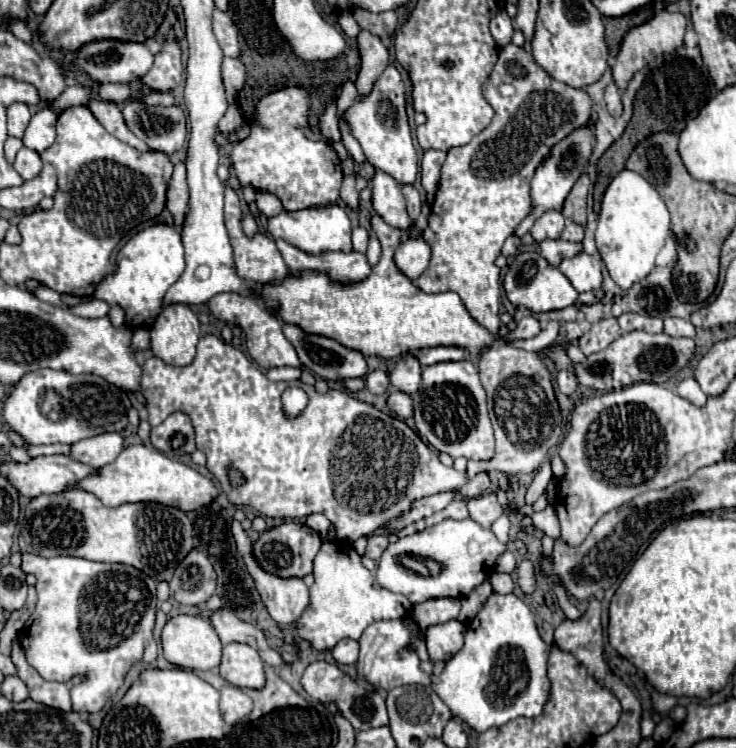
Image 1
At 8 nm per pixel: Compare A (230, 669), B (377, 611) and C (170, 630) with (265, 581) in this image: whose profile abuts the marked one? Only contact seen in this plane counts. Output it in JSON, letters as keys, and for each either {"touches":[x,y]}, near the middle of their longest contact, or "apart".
{"A":"apart","B":{"touches":[306,607]},"C":"apart"}

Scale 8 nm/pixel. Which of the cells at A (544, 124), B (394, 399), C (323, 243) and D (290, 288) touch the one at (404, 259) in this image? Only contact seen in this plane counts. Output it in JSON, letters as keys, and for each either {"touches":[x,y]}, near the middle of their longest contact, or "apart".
{"A":{"touches":[430,255]},"B":"apart","C":"apart","D":{"touches":[397,265]}}

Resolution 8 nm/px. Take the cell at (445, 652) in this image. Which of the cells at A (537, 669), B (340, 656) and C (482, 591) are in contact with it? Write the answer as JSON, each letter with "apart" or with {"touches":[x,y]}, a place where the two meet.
{"A":{"touches":[463,644]},"B":"apart","C":{"touches":[461,621]}}

